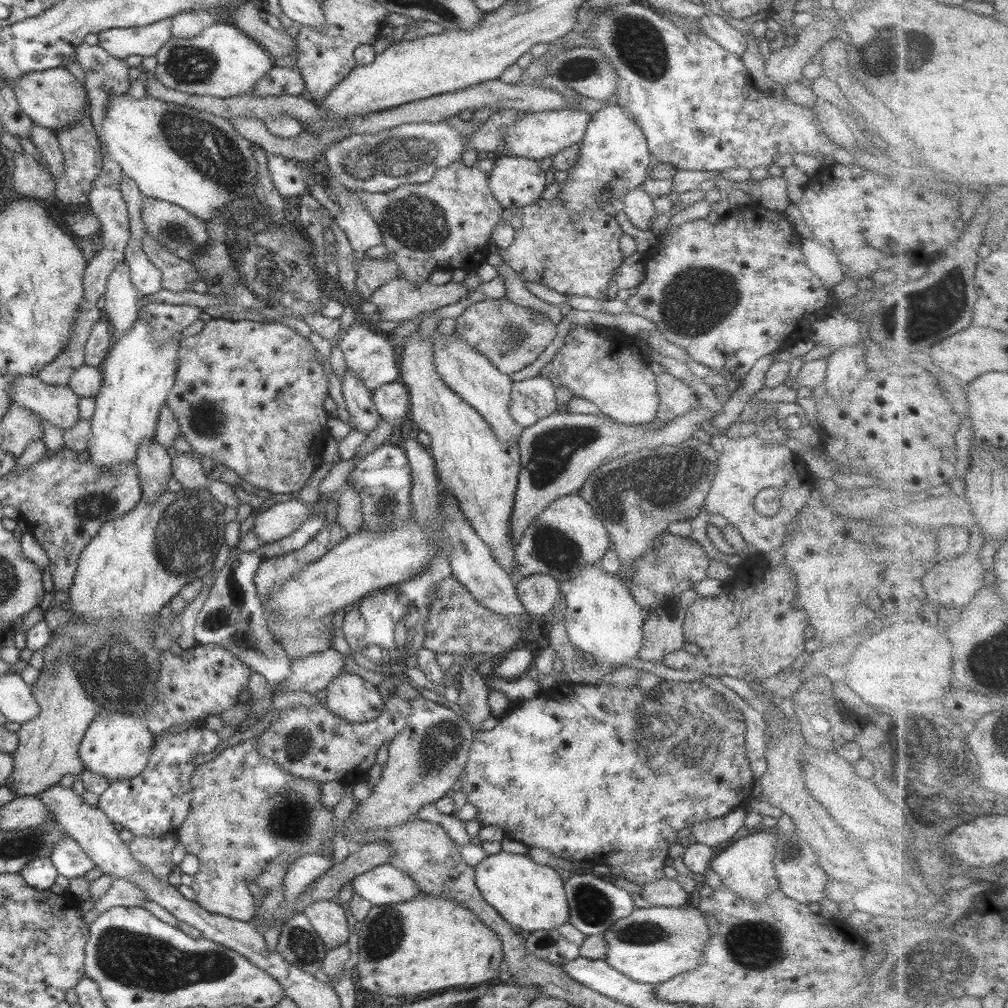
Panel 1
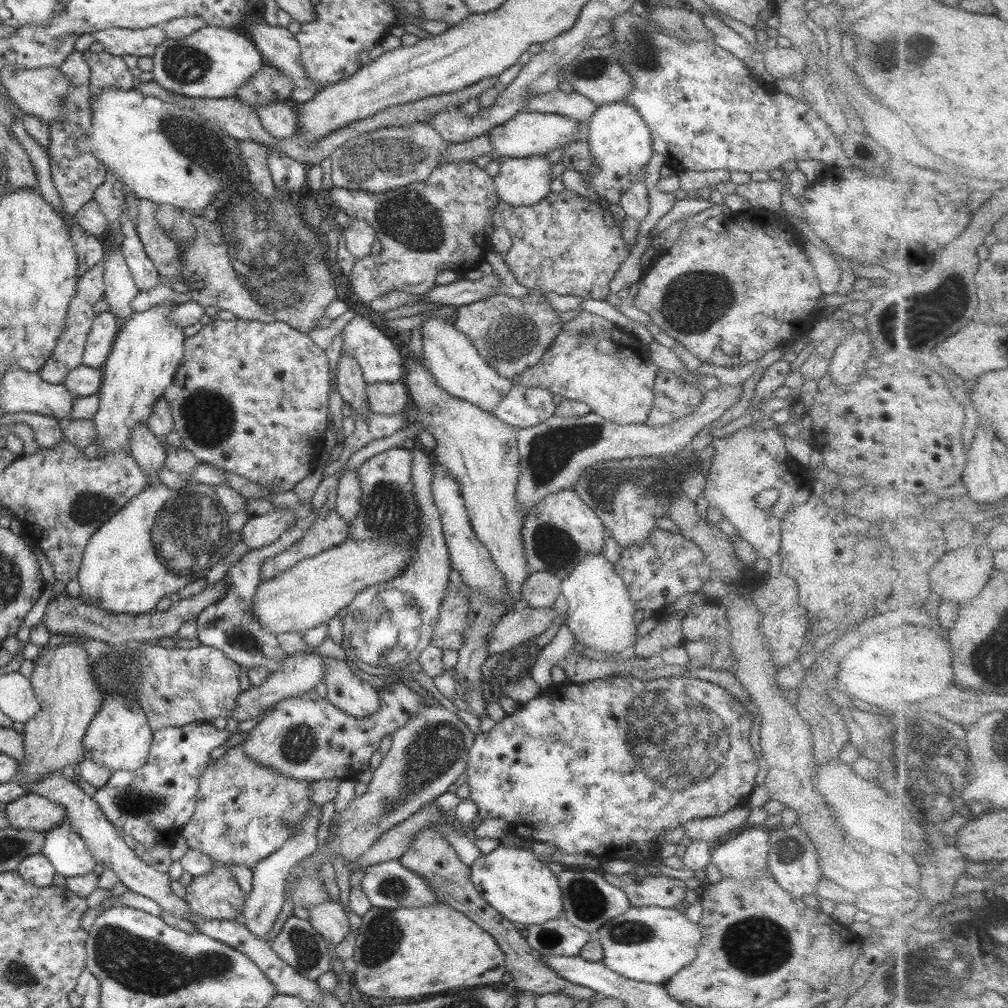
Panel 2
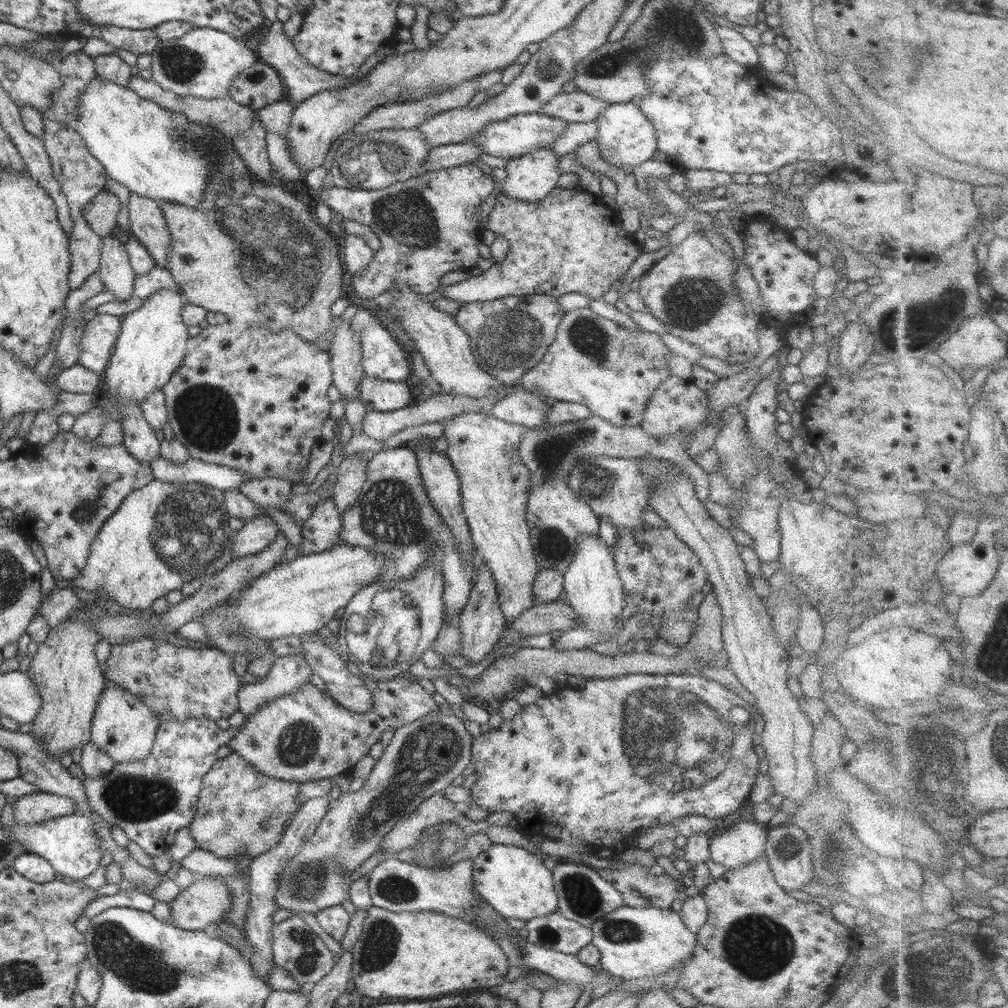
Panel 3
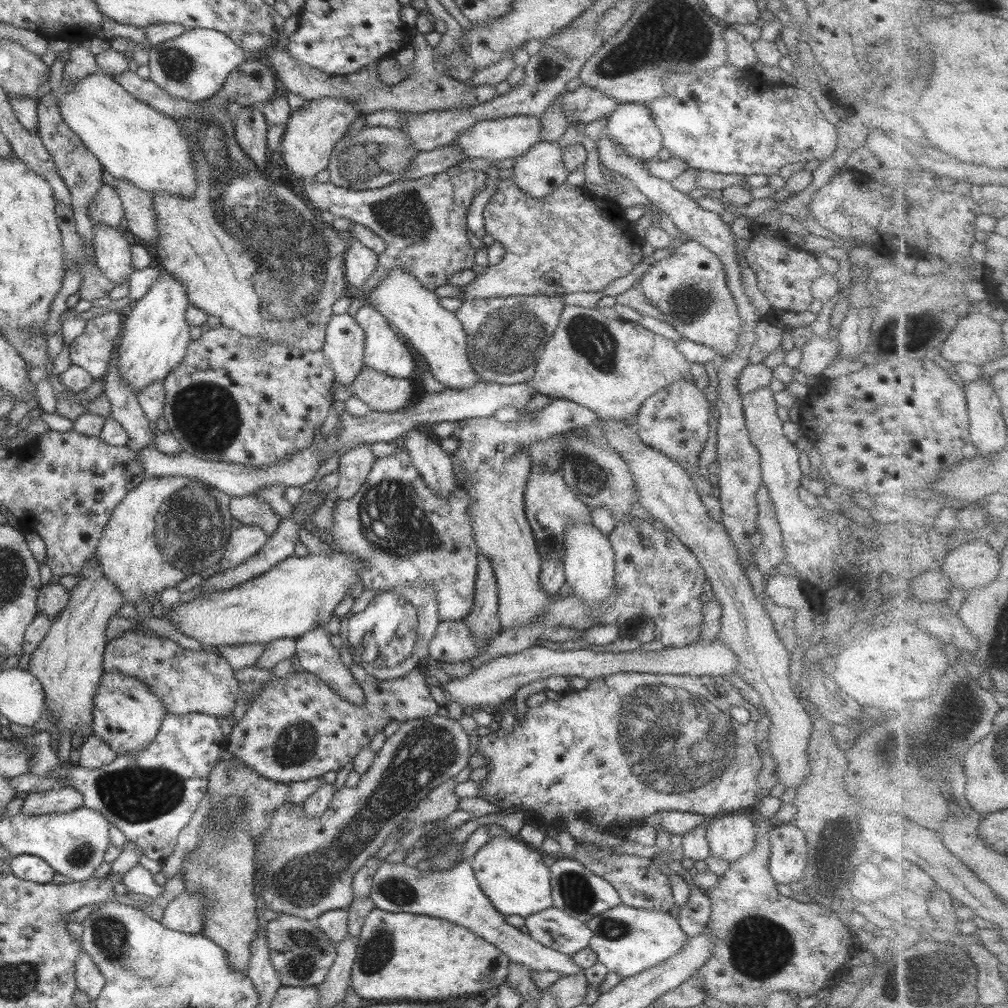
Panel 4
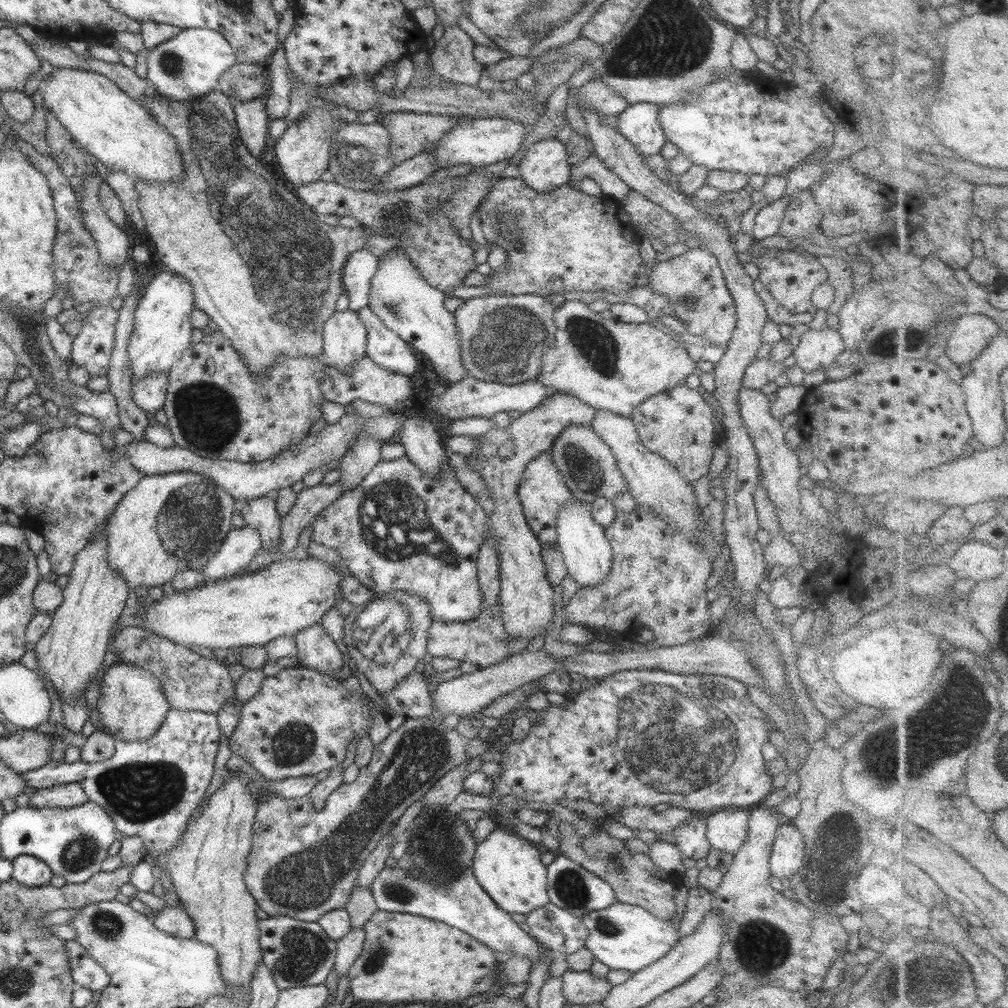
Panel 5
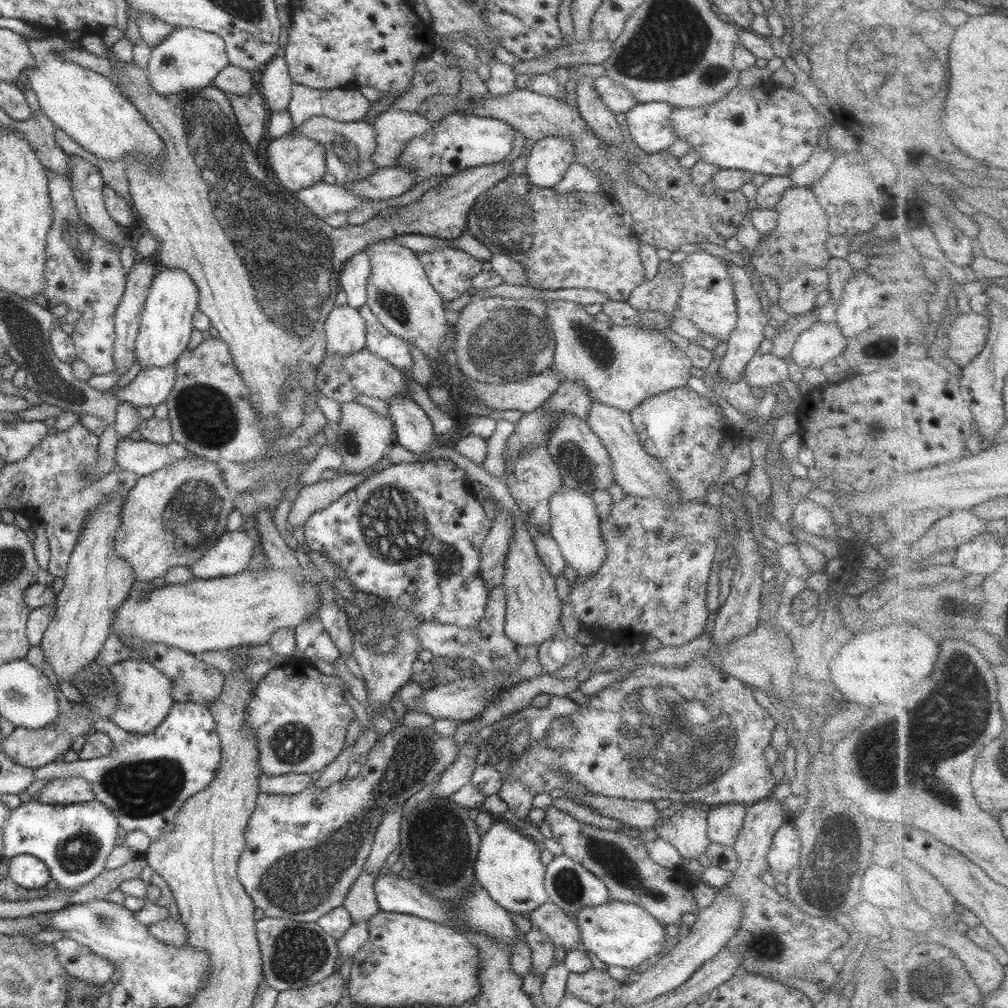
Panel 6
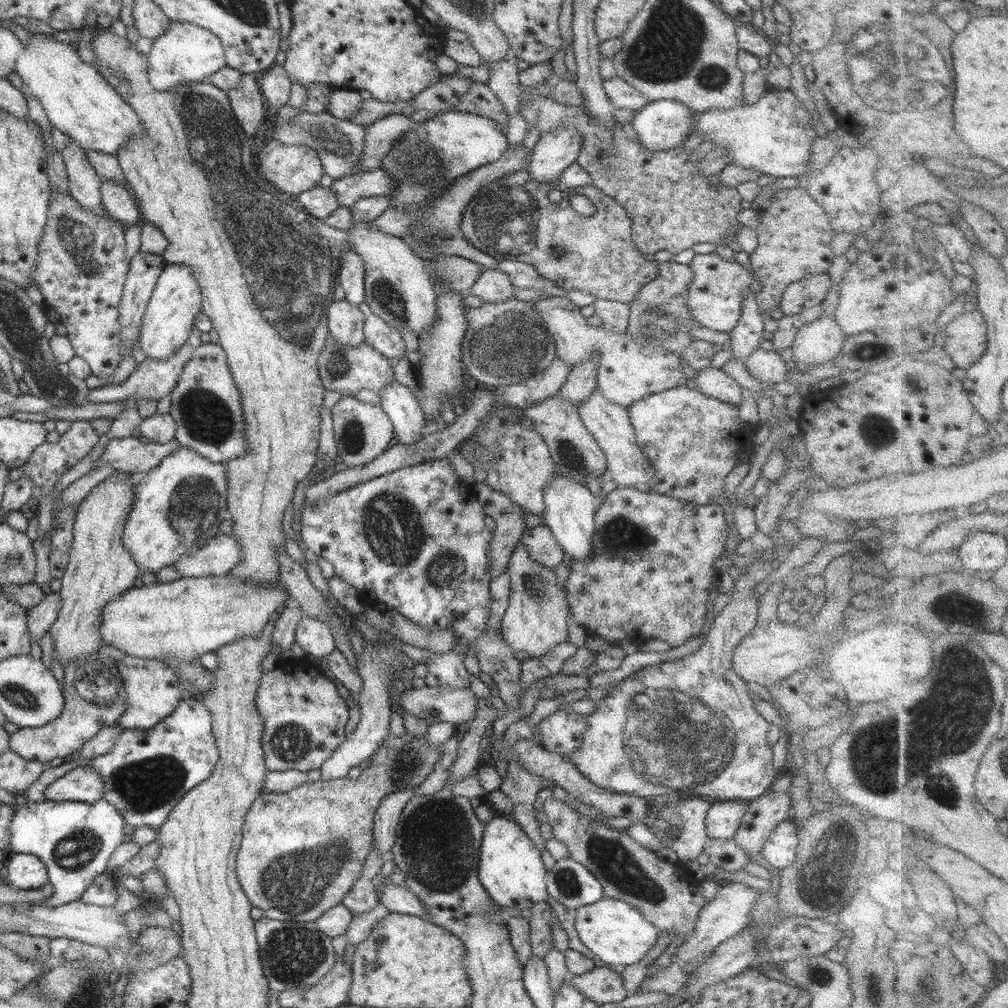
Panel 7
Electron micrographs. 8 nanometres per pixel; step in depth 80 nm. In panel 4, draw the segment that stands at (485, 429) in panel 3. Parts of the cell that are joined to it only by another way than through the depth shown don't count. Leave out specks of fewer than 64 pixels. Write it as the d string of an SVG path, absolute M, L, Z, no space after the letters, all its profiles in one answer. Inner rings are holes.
M552 399L542 410L534 411L532 418L520 422L500 423L495 417L476 418L460 422L463 427L456 429L450 438L458 443L458 451L451 456L452 463L464 469L463 487L469 498L469 517L473 528L478 554L492 562L499 590L498 618L502 630L528 626L539 618L551 603L551 598L543 589L540 580L541 560L536 539L525 515L524 492L530 478L532 460L526 454L528 447L540 441L548 441L568 430L582 429L598 420L594 411L568 399Z

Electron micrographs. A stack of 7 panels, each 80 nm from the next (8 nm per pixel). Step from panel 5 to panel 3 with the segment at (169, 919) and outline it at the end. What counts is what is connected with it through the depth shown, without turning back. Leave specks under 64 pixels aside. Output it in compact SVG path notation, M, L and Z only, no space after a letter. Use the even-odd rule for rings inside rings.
M220 876L196 877L188 889L180 891L169 905L172 910L172 922L175 928L184 931L208 931L212 924L220 922L228 908L232 906L230 891Z

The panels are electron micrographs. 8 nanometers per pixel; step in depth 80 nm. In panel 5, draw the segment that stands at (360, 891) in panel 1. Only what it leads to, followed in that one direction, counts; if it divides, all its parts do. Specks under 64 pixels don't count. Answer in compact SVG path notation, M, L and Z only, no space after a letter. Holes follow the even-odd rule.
M399 867L384 868L372 881L372 896L379 910L412 914L429 920L436 920L452 926L473 937L480 944L488 946L492 951L524 956L530 962L550 960L552 964L553 952L546 951L528 933L512 920L508 912L500 909L492 898L483 890L470 868L464 871L450 885L432 885L422 878L413 878L406 870Z

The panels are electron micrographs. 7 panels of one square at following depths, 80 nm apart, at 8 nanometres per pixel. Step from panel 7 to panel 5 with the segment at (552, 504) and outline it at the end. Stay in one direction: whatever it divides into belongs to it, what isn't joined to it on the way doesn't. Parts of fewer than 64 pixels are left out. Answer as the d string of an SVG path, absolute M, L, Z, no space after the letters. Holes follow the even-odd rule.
M580 500L562 503L556 515L558 548L563 555L567 574L579 587L591 587L604 582L612 568L612 546L606 538L603 526L592 516L592 504Z

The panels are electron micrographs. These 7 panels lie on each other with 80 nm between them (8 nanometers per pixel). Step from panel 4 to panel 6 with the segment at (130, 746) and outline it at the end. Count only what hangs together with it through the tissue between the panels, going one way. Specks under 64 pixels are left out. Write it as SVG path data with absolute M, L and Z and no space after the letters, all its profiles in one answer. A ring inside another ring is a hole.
M130 658L109 667L118 692L119 706L108 718L126 733L150 734L176 704L172 700L172 681L155 666L138 658Z

